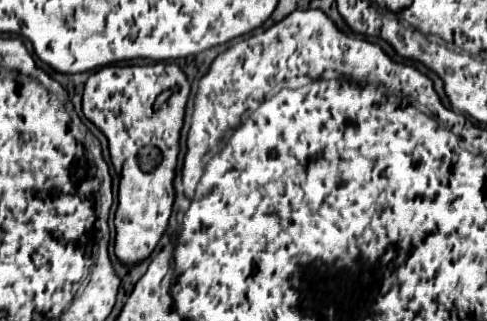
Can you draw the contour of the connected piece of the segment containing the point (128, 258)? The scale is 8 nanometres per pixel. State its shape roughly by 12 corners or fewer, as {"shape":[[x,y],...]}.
{"shape":[[107,65],[83,115],[119,175],[115,255],[147,259],[175,203],[191,85]]}

